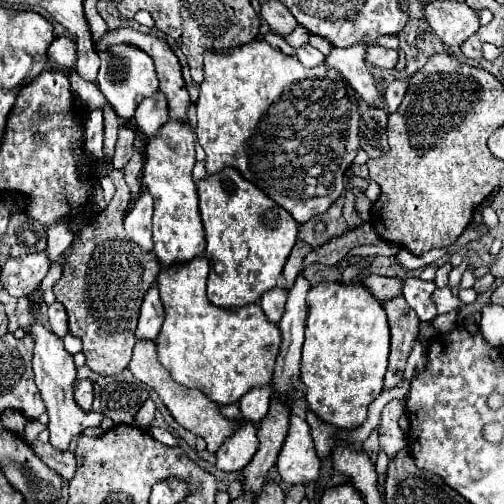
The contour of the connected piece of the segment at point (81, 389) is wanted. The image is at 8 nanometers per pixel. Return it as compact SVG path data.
M82 379L82 381L76 381L74 385L74 401L80 405L80 409L84 409L86 413L92 409L92 397L94 397L94 391L92 391L92 381L90 379Z

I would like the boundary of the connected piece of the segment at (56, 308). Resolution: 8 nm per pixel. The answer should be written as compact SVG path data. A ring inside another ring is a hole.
M60 303L48 305L48 319L50 319L50 327L52 327L54 335L64 337L68 333L68 317L66 317L64 305L60 305Z

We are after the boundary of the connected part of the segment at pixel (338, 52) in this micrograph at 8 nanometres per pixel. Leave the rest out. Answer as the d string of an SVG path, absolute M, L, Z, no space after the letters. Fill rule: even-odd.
M364 43L352 45L348 49L332 47L324 63L326 67L336 69L354 87L354 91L362 97L362 101L366 101L368 105L382 105L376 83L364 63L364 49L366 49Z

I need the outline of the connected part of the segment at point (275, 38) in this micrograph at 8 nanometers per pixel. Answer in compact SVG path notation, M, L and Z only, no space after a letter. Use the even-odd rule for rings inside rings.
M270 31L270 33L266 33L266 35L264 35L264 39L266 39L272 47L280 49L282 53L286 53L286 55L294 55L294 49L292 49L292 47L290 47L290 45L280 37L280 35L276 35L276 33L272 33L272 31Z

